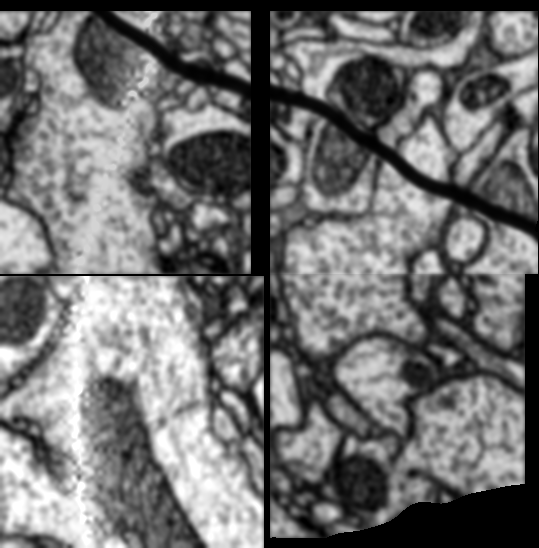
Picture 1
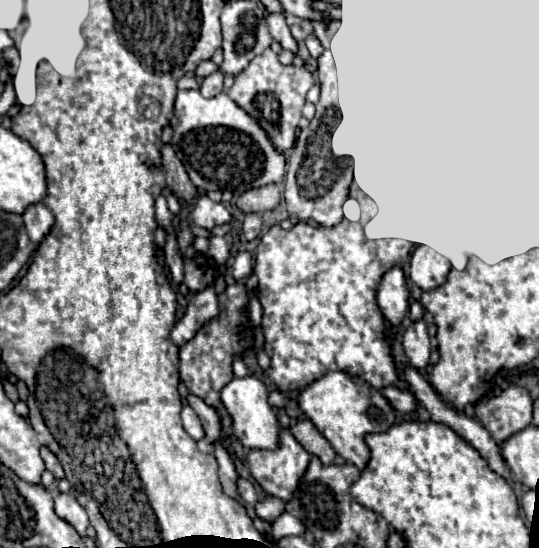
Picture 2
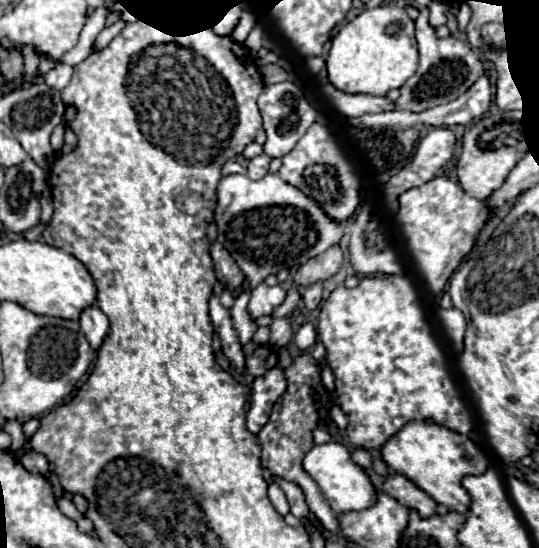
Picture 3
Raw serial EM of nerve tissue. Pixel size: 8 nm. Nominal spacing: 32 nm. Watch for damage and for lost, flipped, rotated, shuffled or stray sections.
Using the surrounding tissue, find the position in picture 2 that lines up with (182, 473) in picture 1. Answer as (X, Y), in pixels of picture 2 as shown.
(151, 458)

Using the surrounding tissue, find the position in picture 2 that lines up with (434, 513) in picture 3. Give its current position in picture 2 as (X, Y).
(333, 464)

